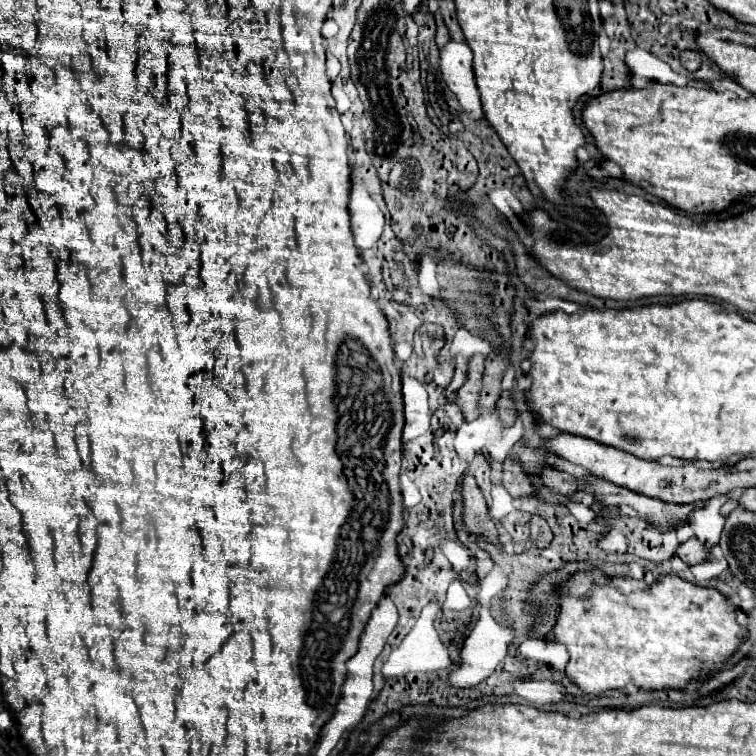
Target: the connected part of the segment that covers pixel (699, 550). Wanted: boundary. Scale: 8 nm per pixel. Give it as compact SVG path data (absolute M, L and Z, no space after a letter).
M691 537L689 541L685 541L681 547L677 547L675 551L675 557L679 557L681 561L685 561L687 565L697 565L701 563L703 559L707 559L709 551L705 549L703 543L699 543L695 537Z

